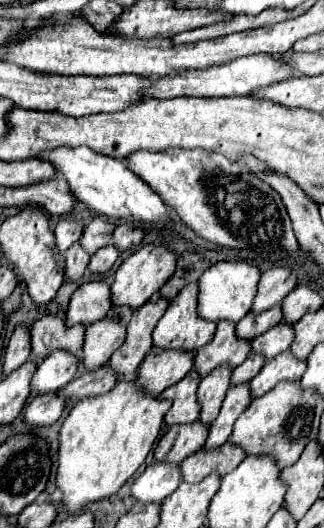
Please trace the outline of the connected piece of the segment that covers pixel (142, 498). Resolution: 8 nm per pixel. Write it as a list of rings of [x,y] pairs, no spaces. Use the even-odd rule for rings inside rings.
[[[154,463],[134,481],[132,497],[136,503],[162,503],[180,483],[178,465]]]

